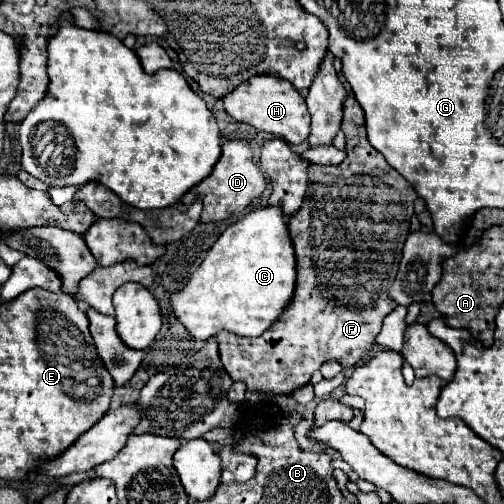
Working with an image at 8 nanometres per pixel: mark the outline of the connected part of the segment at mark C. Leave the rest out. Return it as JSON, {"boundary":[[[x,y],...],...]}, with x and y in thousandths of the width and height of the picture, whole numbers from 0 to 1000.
{"boundary":[[[518,411],[490,423],[482,435],[450,450],[435,474],[411,498],[411,510],[391,530],[391,538],[375,550],[363,573],[339,581],[335,609],[339,621],[367,645],[379,669],[395,677],[411,677],[435,657],[458,657],[482,669],[514,669],[538,641],[562,621],[569,601],[581,589],[585,569],[585,502],[569,458],[569,435],[558,423],[558,411]]]}

